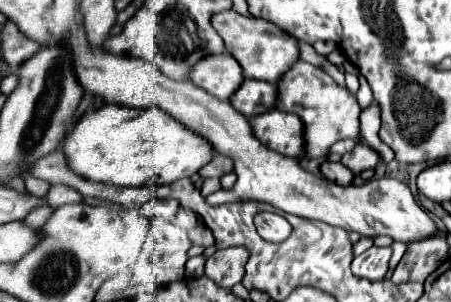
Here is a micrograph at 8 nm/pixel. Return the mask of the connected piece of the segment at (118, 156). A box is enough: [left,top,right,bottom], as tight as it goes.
[63,103,215,187]

